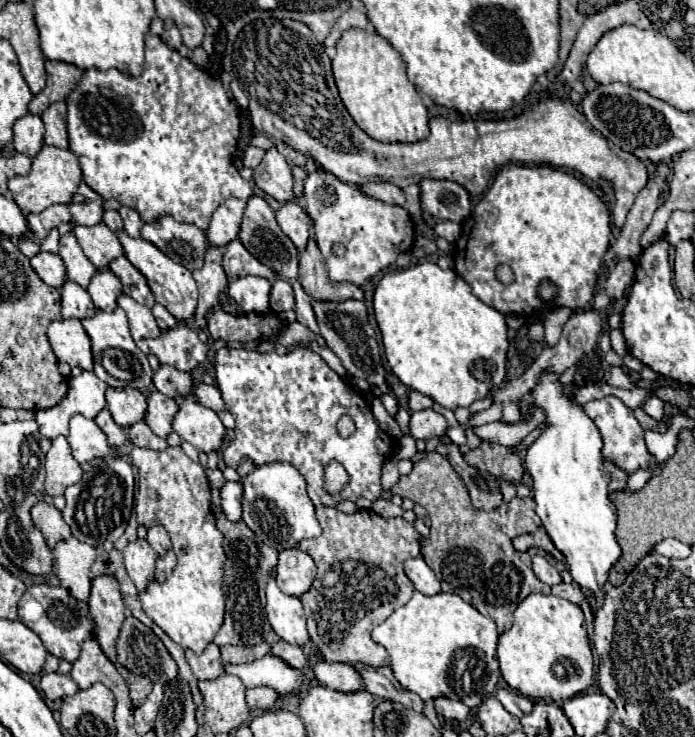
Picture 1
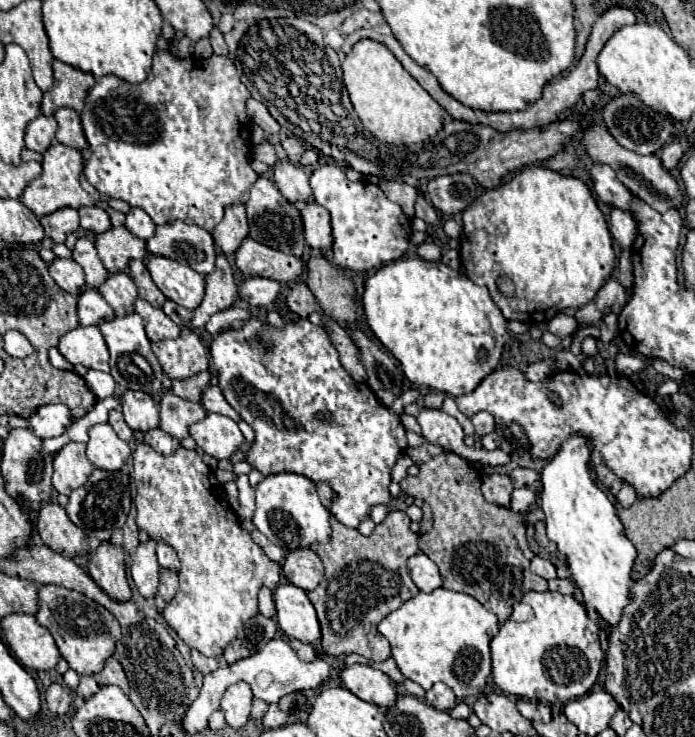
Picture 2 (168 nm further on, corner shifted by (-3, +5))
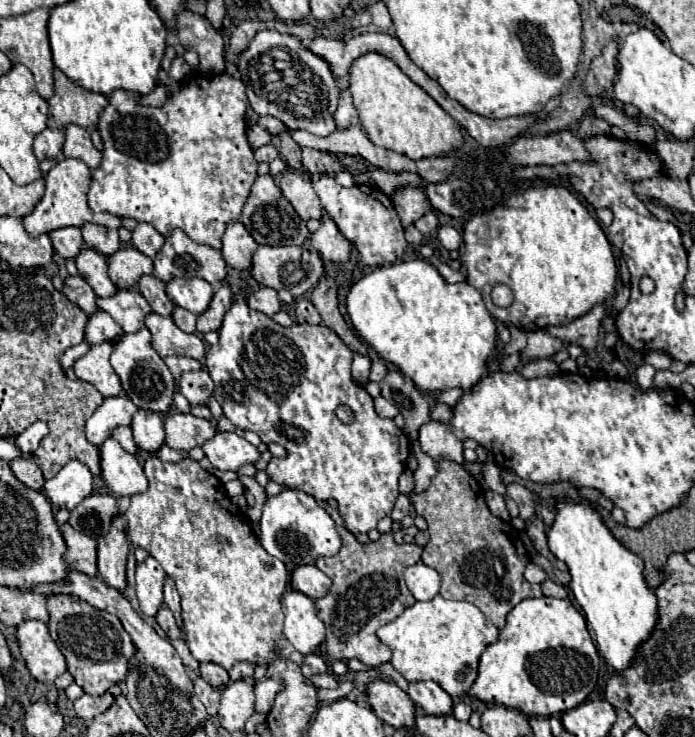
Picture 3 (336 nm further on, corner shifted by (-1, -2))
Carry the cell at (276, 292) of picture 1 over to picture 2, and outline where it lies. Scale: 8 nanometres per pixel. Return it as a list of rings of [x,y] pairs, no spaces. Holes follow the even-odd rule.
[[[295,283],[291,285],[289,293],[287,293],[287,305],[293,313],[297,313],[299,317],[309,317],[311,313],[319,311],[319,303],[315,299],[315,295],[309,291],[309,287],[305,283]]]

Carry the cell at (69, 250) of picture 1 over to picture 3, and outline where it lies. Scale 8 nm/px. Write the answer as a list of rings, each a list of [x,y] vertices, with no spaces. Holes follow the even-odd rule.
[[[83,248],[79,256],[75,258],[79,274],[85,278],[85,282],[93,288],[97,296],[111,296],[115,294],[115,284],[107,276],[107,260],[99,252],[91,248]]]

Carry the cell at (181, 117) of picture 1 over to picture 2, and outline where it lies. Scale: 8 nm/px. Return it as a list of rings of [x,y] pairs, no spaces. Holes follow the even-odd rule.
[[[157,51],[153,57],[153,67],[151,73],[147,75],[147,79],[143,83],[127,83],[115,75],[105,75],[97,81],[97,85],[89,91],[87,99],[85,99],[85,109],[81,113],[81,123],[85,129],[85,137],[89,141],[89,155],[85,159],[85,177],[87,181],[97,189],[97,193],[105,199],[123,199],[127,201],[131,207],[141,207],[143,211],[149,213],[149,217],[157,223],[171,223],[171,221],[185,221],[185,223],[195,223],[197,227],[203,227],[205,231],[213,233],[215,225],[223,219],[223,211],[229,205],[235,203],[245,203],[249,199],[249,187],[257,181],[257,173],[251,169],[251,134],[249,125],[249,117],[245,111],[245,103],[251,97],[251,93],[247,91],[247,87],[241,83],[239,73],[233,65],[233,61],[229,57],[219,57],[219,55],[211,55],[209,59],[177,59],[173,57],[169,51]]]

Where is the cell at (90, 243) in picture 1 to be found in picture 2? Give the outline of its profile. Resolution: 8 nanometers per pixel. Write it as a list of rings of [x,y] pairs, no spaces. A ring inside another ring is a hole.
[[[113,227],[101,235],[95,235],[95,247],[105,269],[113,275],[127,271],[131,259],[147,259],[147,245],[143,239],[137,239],[125,227]]]

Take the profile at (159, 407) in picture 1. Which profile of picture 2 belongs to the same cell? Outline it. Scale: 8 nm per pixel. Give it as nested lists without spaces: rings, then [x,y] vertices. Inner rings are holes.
[[[167,391],[161,397],[161,421],[159,427],[163,431],[167,431],[171,437],[175,439],[185,439],[189,437],[187,427],[191,427],[191,423],[197,423],[199,419],[205,419],[207,411],[201,403],[191,403],[185,399],[179,399],[175,393]]]

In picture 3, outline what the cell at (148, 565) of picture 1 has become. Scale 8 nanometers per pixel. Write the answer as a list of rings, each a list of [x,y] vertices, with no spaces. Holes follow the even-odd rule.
[[[147,556],[145,562],[137,564],[135,580],[137,580],[137,598],[141,612],[145,616],[155,616],[159,606],[163,604],[165,570],[153,556]]]

